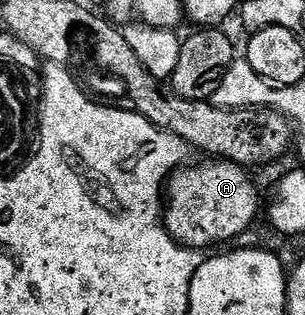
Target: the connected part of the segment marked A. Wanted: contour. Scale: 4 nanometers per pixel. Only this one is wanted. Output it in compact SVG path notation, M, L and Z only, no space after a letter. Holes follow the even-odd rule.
M225 159L213 162L200 167L180 167L172 171L166 180L166 231L179 246L186 249L206 249L244 234L255 223L262 209L264 195L245 166ZM218 229L222 232L216 232Z

